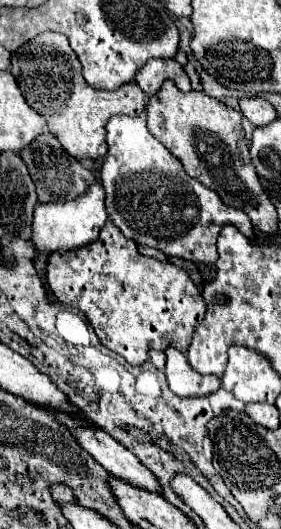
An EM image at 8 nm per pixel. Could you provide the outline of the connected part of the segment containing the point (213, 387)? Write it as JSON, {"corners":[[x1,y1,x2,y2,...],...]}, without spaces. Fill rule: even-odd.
{"corners":[[174,348,166,350,166,378,168,386,178,396,208,396,220,388,220,380,216,376,202,376,194,372,188,362,186,354,176,352]]}

